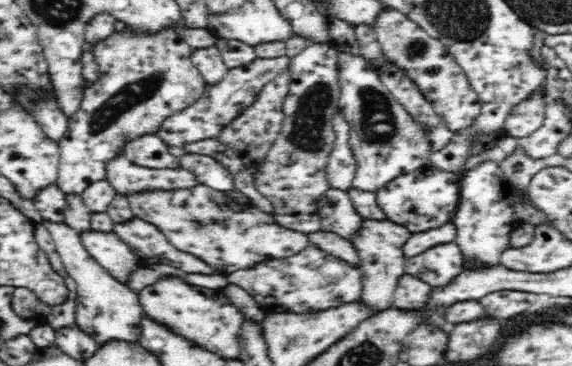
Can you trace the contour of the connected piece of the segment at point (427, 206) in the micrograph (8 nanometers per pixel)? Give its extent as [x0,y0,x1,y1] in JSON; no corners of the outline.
[375,164,463,233]

